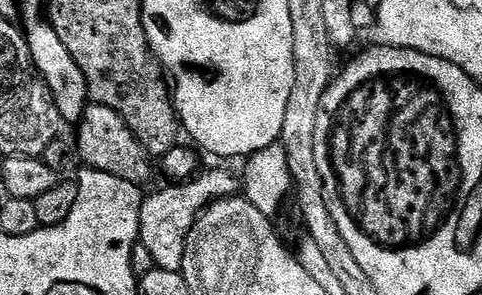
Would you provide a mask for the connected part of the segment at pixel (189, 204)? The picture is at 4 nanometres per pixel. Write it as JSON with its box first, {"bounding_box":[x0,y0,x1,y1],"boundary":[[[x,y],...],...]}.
{"bounding_box":[138,169,241,272],"boundary":[[[207,169],[195,174],[194,177],[171,183],[168,189],[159,189],[156,193],[148,192],[143,199],[139,212],[138,244],[149,249],[156,266],[165,271],[180,272],[183,268],[183,247],[195,219],[211,204],[222,197],[233,197],[240,192],[241,181],[227,169]]]}

